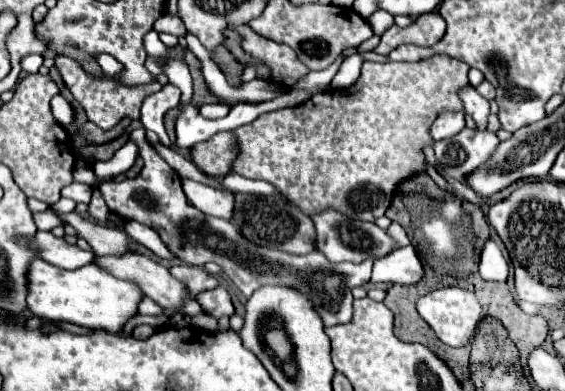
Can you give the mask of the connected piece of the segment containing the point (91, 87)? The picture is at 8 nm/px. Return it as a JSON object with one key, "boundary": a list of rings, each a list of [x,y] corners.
{"boundary":[[[57,55],[55,57],[55,65],[67,85],[67,89],[73,93],[73,97],[83,105],[89,121],[93,121],[97,127],[101,129],[111,129],[115,127],[123,117],[139,117],[139,107],[141,107],[141,101],[159,91],[163,85],[159,81],[151,81],[151,83],[145,83],[145,85],[133,85],[133,87],[125,87],[123,83],[117,83],[115,79],[99,79],[99,77],[93,77],[89,75],[79,61],[71,59],[71,57],[65,57],[65,55]]]}

